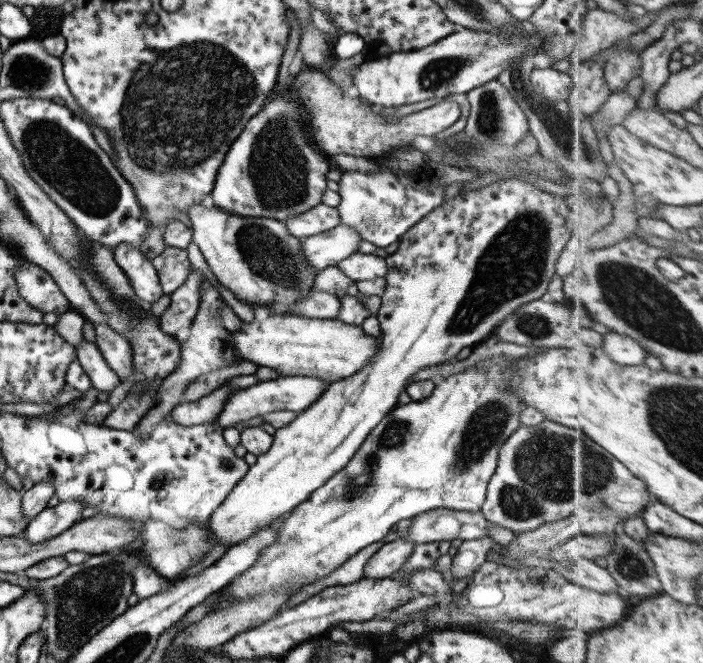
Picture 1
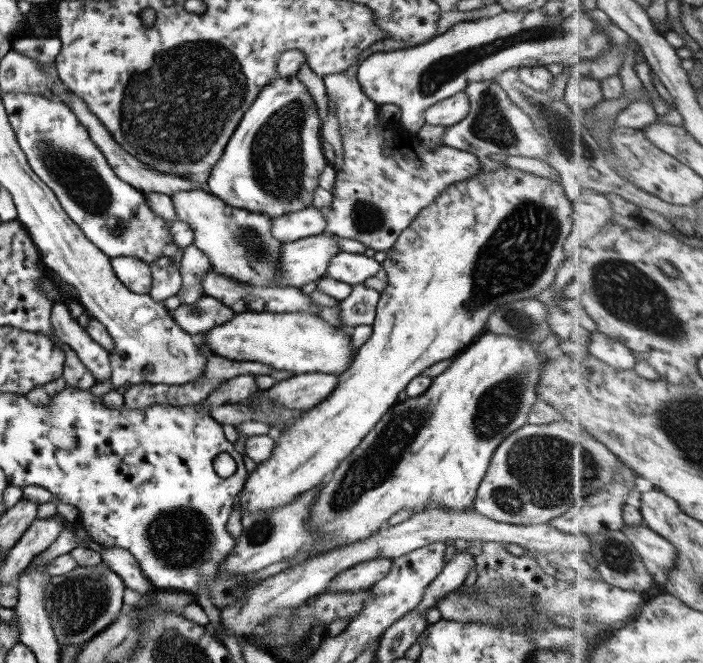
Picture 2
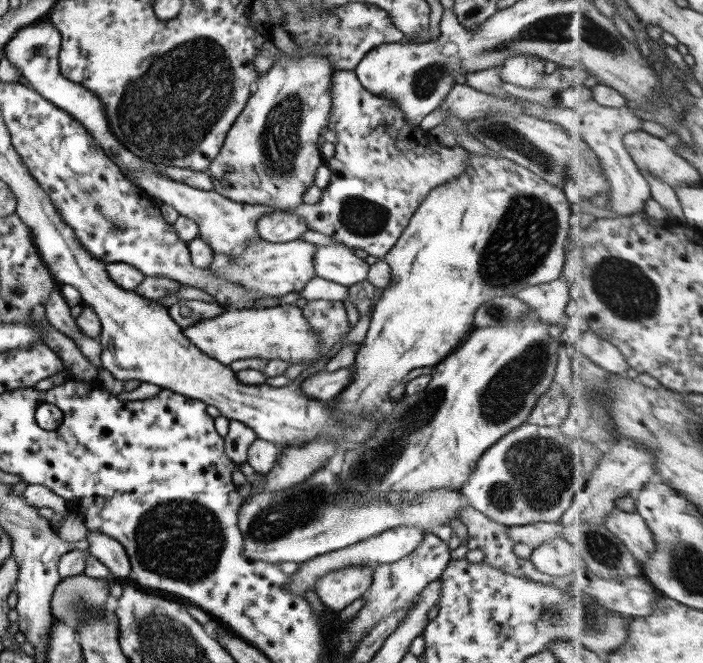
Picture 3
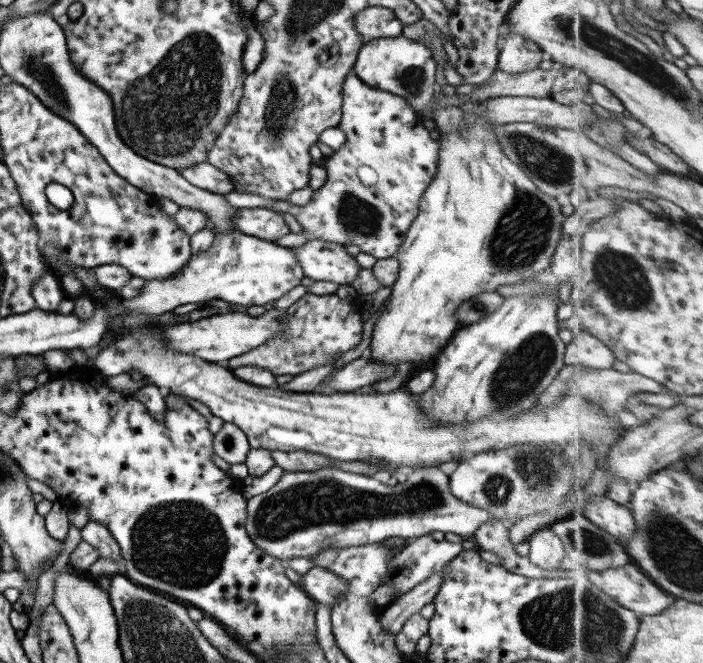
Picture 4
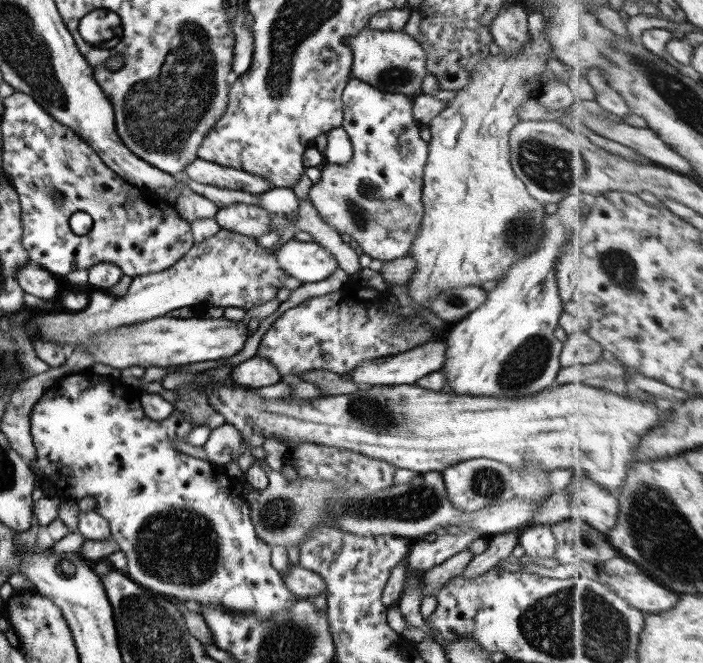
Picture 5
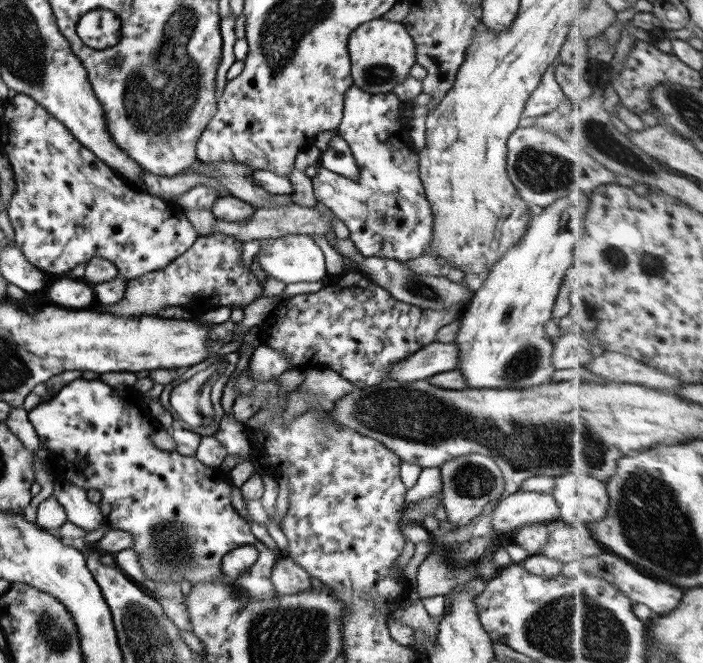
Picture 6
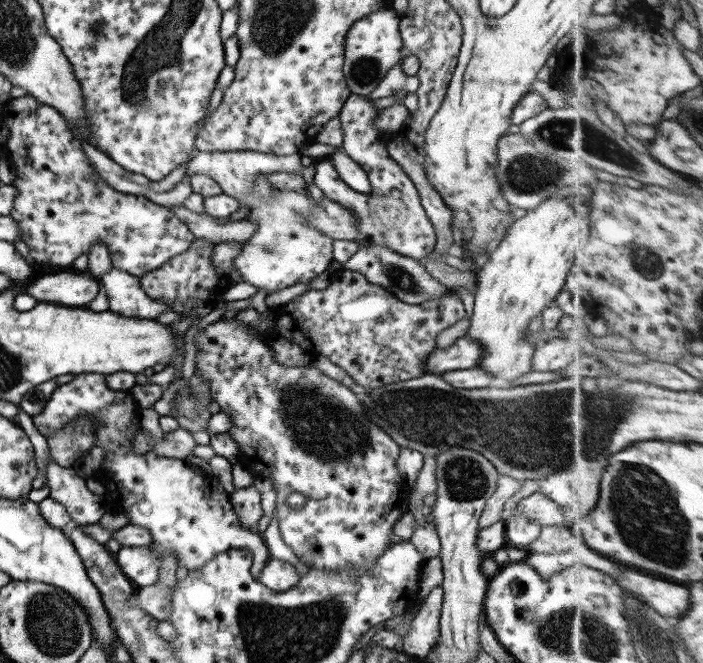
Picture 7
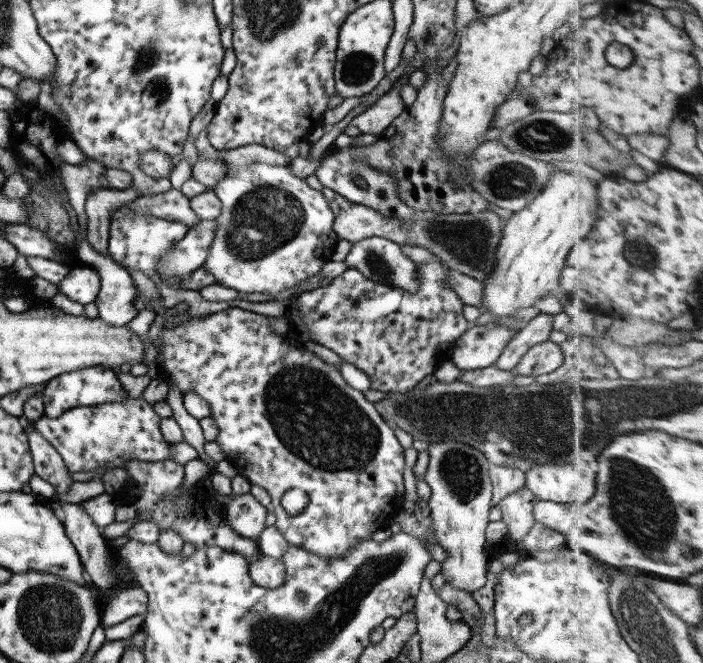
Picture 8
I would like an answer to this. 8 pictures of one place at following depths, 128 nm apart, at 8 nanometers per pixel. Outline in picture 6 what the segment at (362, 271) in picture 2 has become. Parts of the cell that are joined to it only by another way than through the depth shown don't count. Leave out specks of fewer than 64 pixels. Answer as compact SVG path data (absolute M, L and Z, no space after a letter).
M287 234L280 238L263 239L259 253L260 266L267 278L279 280L286 286L299 282L320 282L328 278L324 253L309 235Z

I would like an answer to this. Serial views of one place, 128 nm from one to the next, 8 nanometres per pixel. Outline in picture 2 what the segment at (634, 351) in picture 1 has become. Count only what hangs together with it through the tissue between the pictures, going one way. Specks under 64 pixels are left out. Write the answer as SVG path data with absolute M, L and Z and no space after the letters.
M596 329L589 348L593 355L620 370L633 369L639 362L637 354L625 342Z

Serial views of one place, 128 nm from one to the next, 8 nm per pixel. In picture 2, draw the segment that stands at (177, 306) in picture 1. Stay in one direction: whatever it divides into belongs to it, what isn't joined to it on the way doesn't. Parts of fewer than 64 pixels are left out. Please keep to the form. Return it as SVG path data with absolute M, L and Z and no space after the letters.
M192 244L183 250L179 269L182 286L177 295L180 297L181 304L194 304L206 295L202 279L212 269L209 258L205 252Z

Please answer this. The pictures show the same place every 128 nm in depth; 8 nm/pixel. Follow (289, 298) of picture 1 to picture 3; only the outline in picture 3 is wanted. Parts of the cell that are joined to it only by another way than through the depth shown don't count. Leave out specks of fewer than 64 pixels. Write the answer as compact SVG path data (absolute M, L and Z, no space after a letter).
M34 22L18 31L16 35L3 46L4 59L8 60L18 74L22 74L30 88L39 92L46 100L55 104L58 108L69 112L76 120L79 120L95 139L96 144L121 168L122 172L135 178L134 184L146 191L154 198L172 206L178 214L186 216L198 225L199 237L206 241L214 253L235 254L249 242L260 240L257 222L260 216L274 212L272 206L258 204L244 204L234 202L213 190L205 191L192 188L182 182L176 182L171 178L157 172L156 164L142 162L132 152L122 148L112 130L102 104L96 94L87 88L72 82L60 73L59 49L62 38L58 30L51 23Z

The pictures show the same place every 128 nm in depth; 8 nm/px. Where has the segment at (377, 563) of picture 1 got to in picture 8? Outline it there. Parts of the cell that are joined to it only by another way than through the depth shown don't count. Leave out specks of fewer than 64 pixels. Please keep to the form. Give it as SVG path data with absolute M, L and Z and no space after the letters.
M260 557L248 562L249 583L262 588L278 588L286 582L286 567L281 560Z

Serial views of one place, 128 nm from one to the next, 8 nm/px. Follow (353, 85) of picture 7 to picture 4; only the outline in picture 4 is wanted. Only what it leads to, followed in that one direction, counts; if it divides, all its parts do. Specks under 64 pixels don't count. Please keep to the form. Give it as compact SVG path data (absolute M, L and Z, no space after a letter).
M401 35L374 39L370 43L362 44L352 72L368 87L401 96L418 112L429 104L435 96L437 90L435 83L436 70L437 63L430 48L426 48L424 44L414 40L408 40Z

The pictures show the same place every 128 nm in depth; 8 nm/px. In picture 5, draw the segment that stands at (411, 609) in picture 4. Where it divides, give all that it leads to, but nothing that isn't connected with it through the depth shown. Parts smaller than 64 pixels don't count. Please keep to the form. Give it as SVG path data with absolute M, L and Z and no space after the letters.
M464 550L446 560L443 564L432 567L422 574L423 596L435 595L451 578L458 577L472 561L473 554Z

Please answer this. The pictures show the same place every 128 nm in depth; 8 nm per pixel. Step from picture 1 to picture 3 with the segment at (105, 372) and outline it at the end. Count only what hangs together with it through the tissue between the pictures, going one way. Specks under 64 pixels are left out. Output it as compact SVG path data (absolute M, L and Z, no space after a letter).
M59 285L53 288L46 303L46 316L50 324L68 338L71 338L79 348L79 351L99 369L102 368L101 354L102 346L97 339L85 335L79 326L77 320L70 313L70 306L64 300L59 291Z

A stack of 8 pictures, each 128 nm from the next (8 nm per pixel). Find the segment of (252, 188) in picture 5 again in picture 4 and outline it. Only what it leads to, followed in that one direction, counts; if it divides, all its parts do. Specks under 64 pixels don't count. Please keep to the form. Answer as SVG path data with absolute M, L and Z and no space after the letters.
M208 161L183 168L179 173L194 186L214 194L228 194L233 190L231 178Z

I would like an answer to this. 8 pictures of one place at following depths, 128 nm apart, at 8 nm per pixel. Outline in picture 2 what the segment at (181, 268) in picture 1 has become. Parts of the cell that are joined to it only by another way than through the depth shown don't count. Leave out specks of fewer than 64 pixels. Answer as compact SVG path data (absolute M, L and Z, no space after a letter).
M158 257L151 262L152 288L148 295L162 302L174 296L182 286L182 278L177 262L170 257Z

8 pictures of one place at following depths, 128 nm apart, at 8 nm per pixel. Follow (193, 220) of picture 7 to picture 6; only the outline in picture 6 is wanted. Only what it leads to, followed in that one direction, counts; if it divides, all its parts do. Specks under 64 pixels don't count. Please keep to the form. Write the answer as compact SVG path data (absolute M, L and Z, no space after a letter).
M289 204L284 207L260 207L255 209L255 213L242 222L228 222L227 220L217 220L213 233L224 233L228 236L235 236L235 239L248 242L249 240L263 240L266 238L280 238L287 234L320 234L324 236L328 231L333 231L330 220L324 219L326 214L320 214L315 207L304 208L297 204Z

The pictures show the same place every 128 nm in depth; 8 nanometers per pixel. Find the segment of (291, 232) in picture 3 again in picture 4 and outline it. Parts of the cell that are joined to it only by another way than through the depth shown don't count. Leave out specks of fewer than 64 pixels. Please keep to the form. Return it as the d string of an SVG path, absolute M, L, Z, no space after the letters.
M260 207L239 209L233 225L241 233L272 243L290 232L281 213Z

